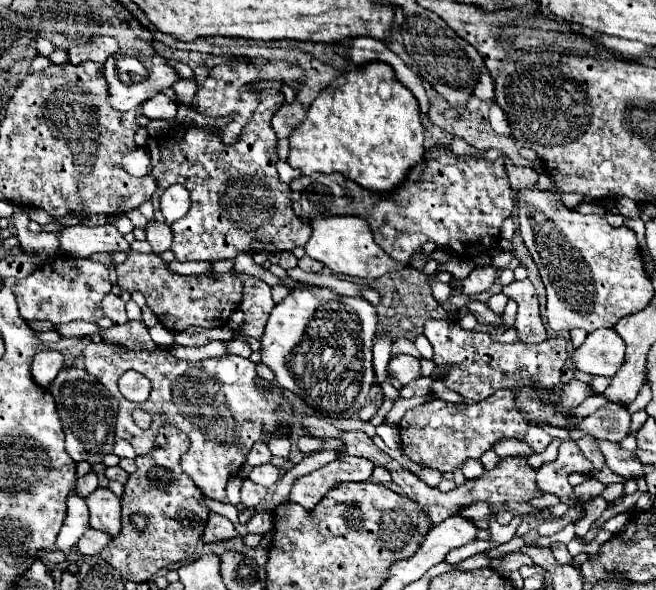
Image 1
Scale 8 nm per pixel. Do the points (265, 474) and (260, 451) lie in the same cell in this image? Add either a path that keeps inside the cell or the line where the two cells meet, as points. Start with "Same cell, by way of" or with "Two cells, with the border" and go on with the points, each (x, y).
Two cells, with the border (249, 478), (250, 471), (252, 471), (254, 467), (270, 463)

